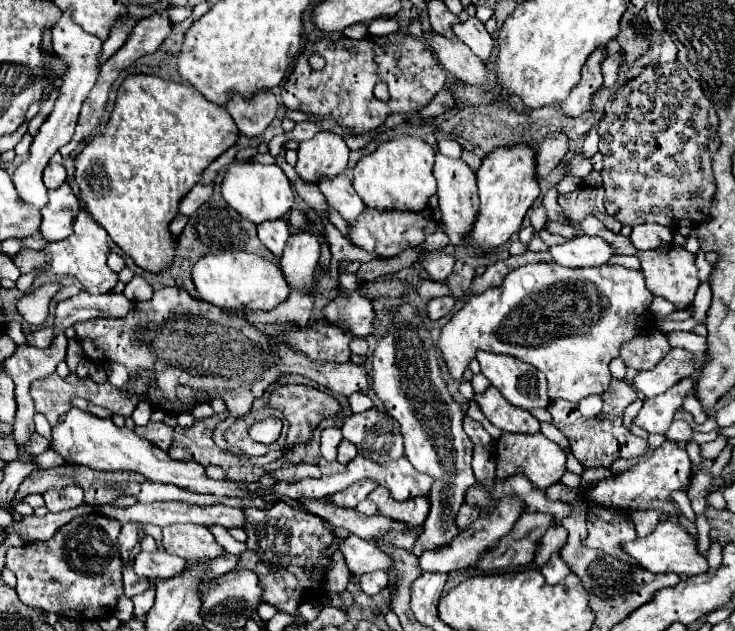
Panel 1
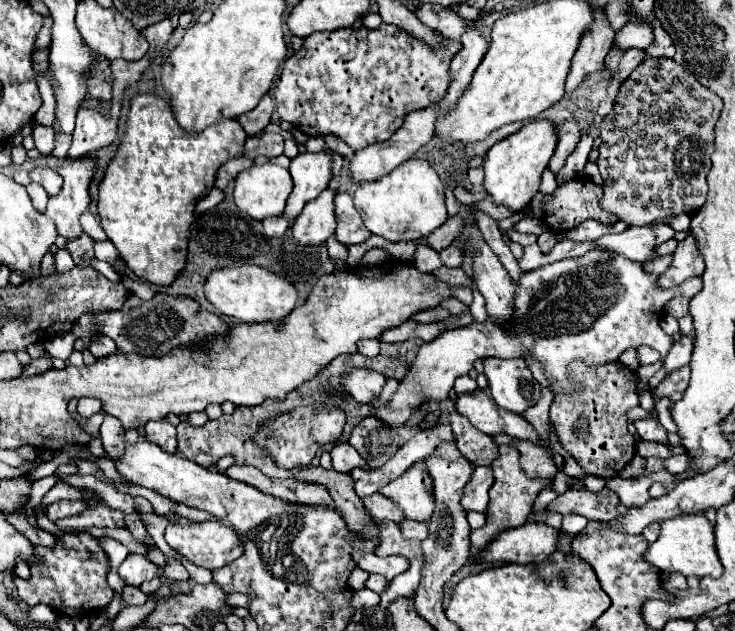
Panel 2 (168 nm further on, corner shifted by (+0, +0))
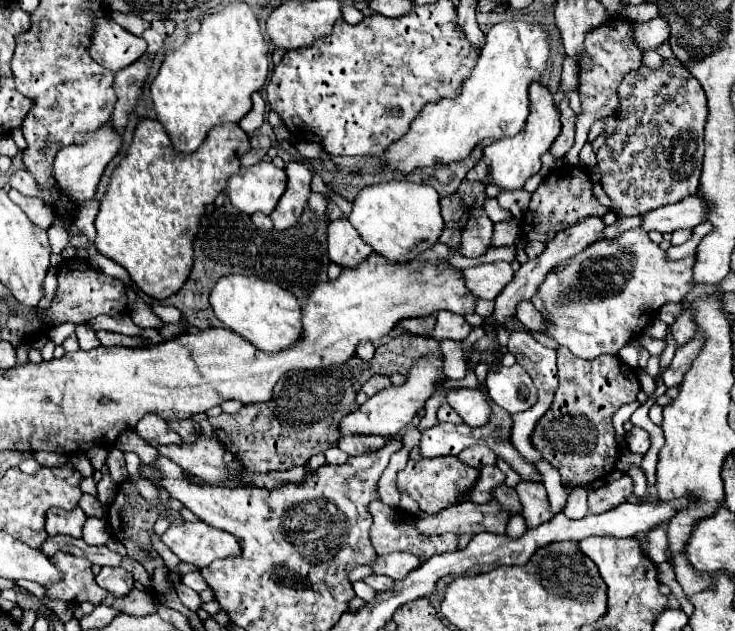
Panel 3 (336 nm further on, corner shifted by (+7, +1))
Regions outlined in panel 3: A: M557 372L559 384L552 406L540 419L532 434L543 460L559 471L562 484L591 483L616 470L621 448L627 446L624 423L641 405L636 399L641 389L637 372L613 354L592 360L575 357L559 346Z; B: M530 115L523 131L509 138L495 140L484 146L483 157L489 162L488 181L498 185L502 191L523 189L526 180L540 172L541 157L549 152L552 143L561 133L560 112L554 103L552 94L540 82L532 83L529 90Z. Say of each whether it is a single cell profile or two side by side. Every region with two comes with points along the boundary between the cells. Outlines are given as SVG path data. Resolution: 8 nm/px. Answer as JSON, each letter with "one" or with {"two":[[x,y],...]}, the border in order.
{"A":{"two":[[636,400],[624,404],[611,418],[615,442],[620,448]]},"B":"one"}

